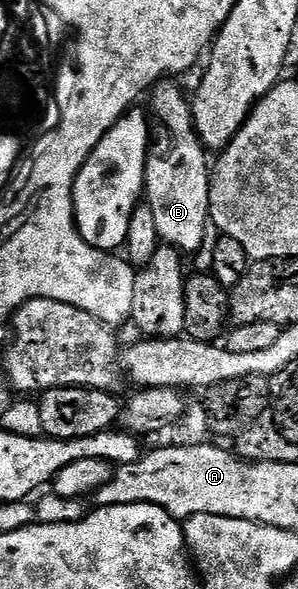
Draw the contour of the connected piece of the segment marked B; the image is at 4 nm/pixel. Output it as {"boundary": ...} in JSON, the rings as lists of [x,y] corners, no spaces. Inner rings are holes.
{"boundary":[[[159,82],[153,85],[152,91],[149,93],[148,100],[150,99],[149,111],[152,113],[154,111],[153,119],[156,121],[156,127],[152,132],[152,139],[150,141],[150,152],[146,156],[146,186],[144,189],[144,200],[145,203],[150,205],[152,214],[156,218],[156,230],[158,231],[159,241],[165,242],[171,248],[177,248],[179,253],[187,254],[186,252],[198,252],[202,248],[202,243],[206,240],[206,228],[208,229],[208,221],[210,219],[210,174],[212,171],[211,165],[206,164],[206,156],[208,156],[207,149],[202,147],[202,143],[198,138],[194,130],[194,115],[190,109],[191,101],[186,100],[182,97],[182,92],[177,88],[177,83],[174,82]]]}

